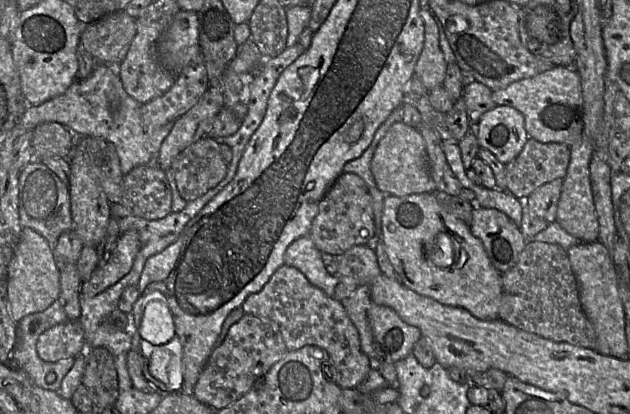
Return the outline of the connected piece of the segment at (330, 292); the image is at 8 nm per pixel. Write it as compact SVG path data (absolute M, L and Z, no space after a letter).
M309 235L302 236L290 244L284 255L284 264L298 269L312 285L321 289L327 296L334 296L340 277L327 272L322 252Z

